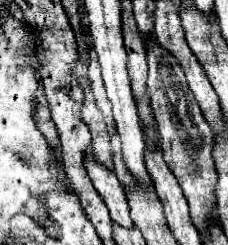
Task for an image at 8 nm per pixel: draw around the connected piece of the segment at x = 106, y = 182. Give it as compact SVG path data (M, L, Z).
M92 152L84 154L84 166L86 166L86 172L88 172L94 188L100 192L102 200L106 202L106 206L110 210L110 218L124 228L132 228L132 220L128 216L126 194L124 194L122 184L116 178L116 174L112 170L108 170L104 164L100 164Z

